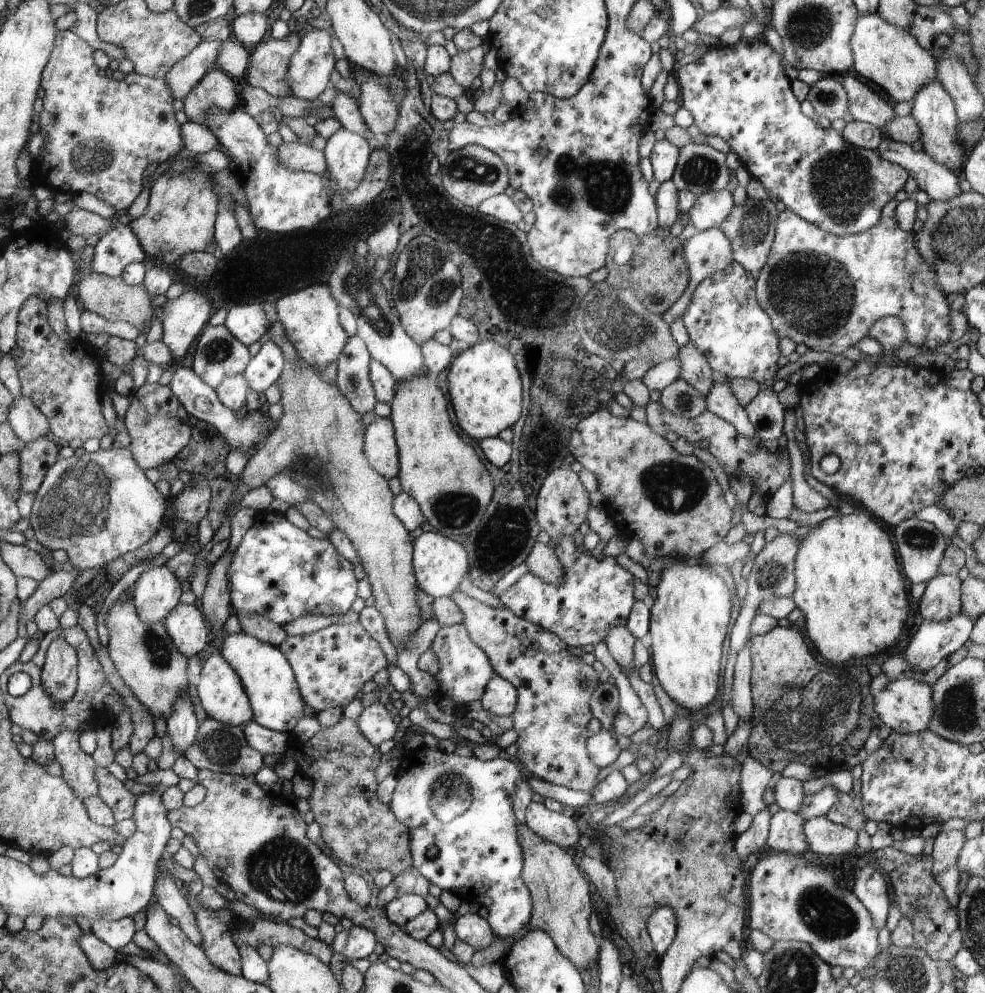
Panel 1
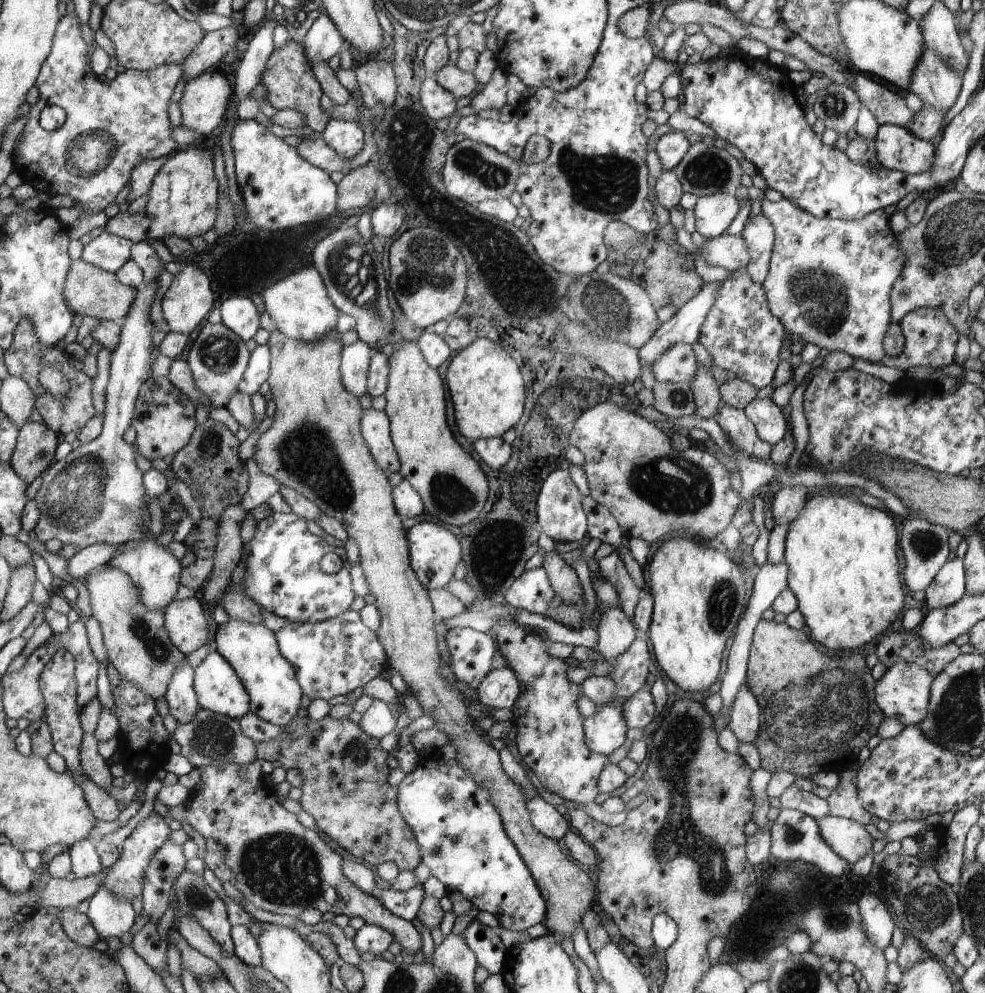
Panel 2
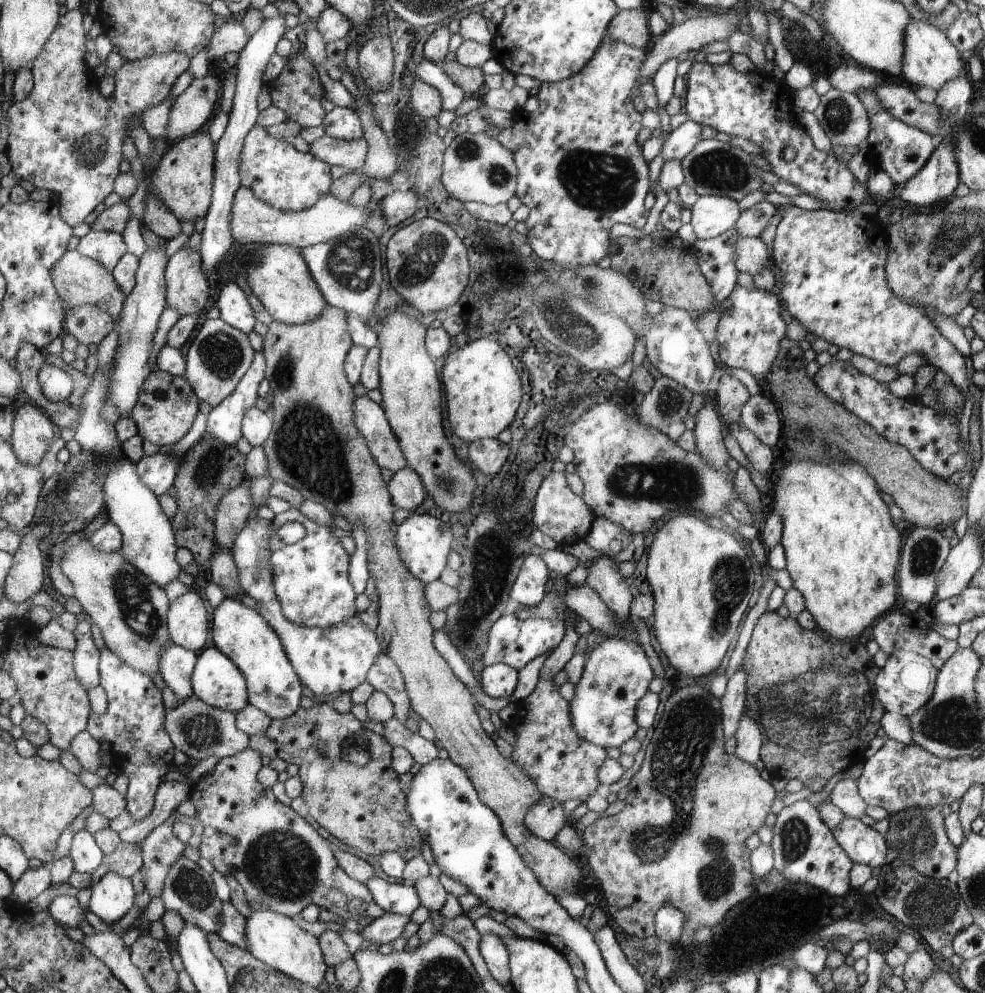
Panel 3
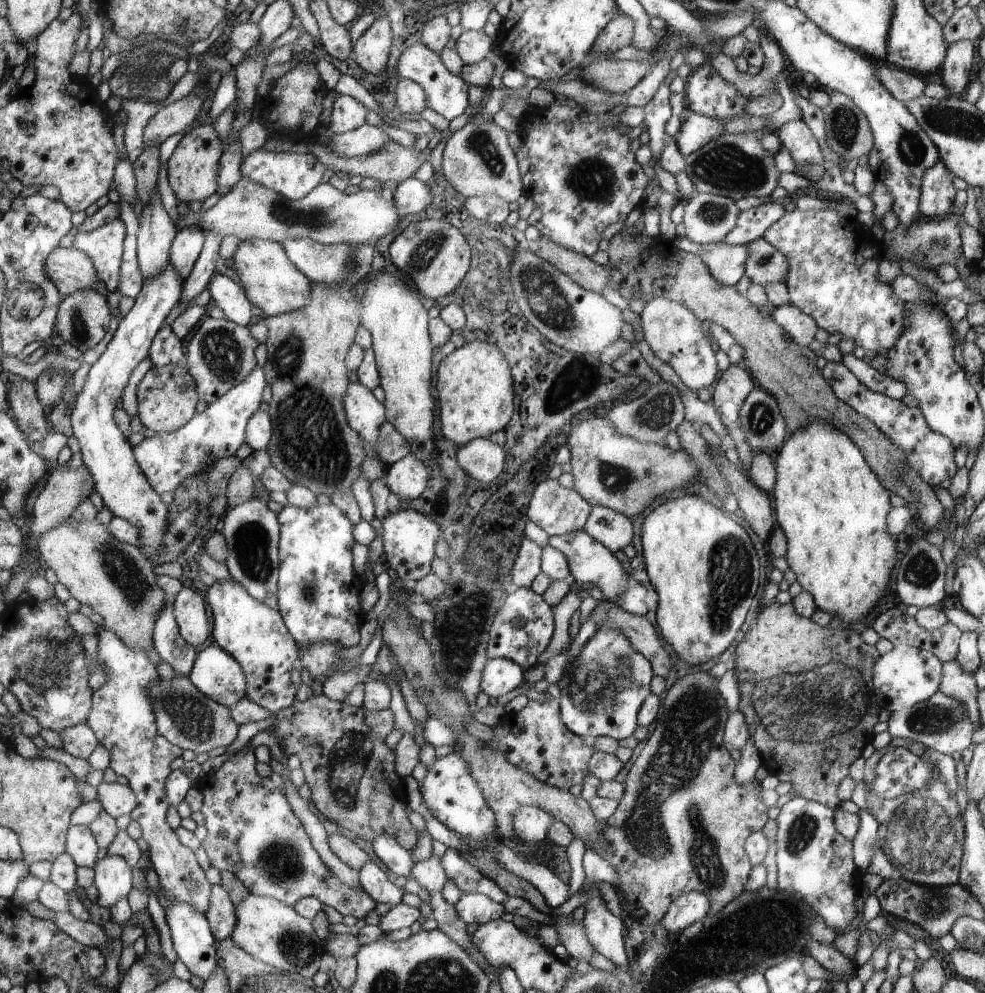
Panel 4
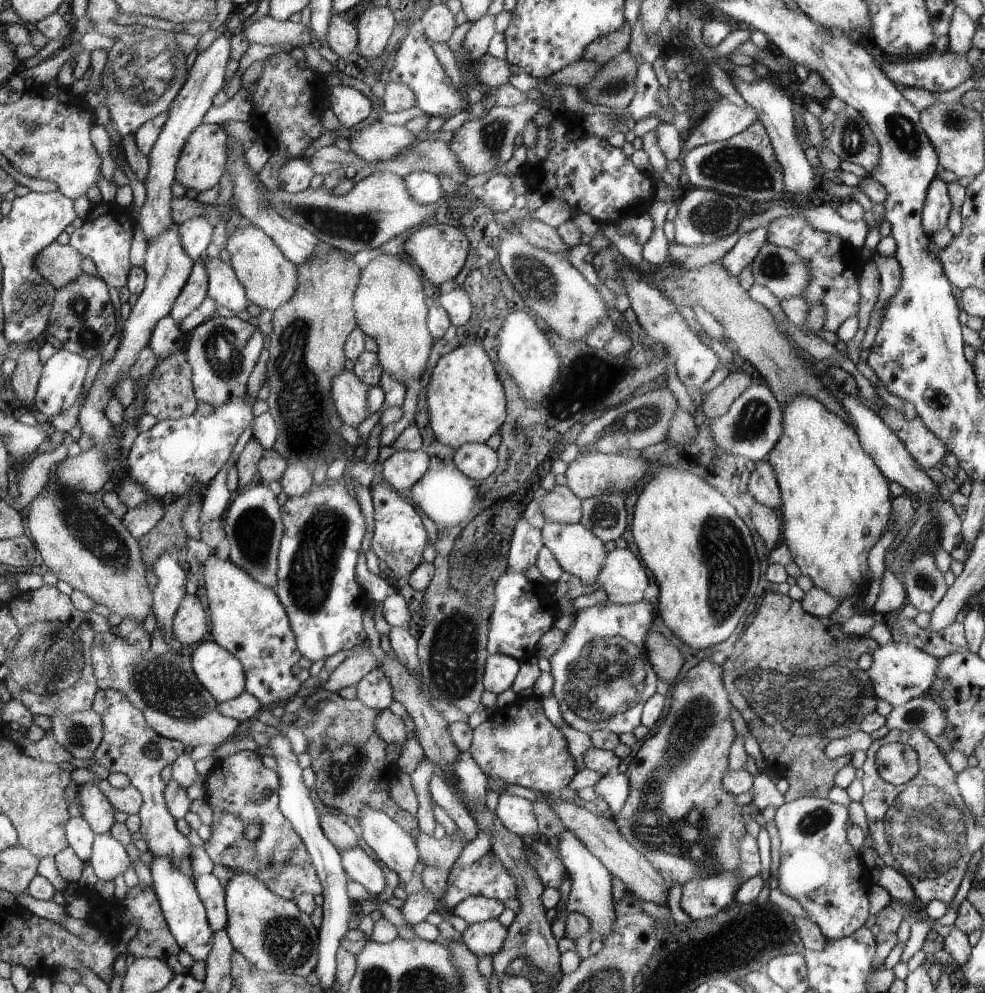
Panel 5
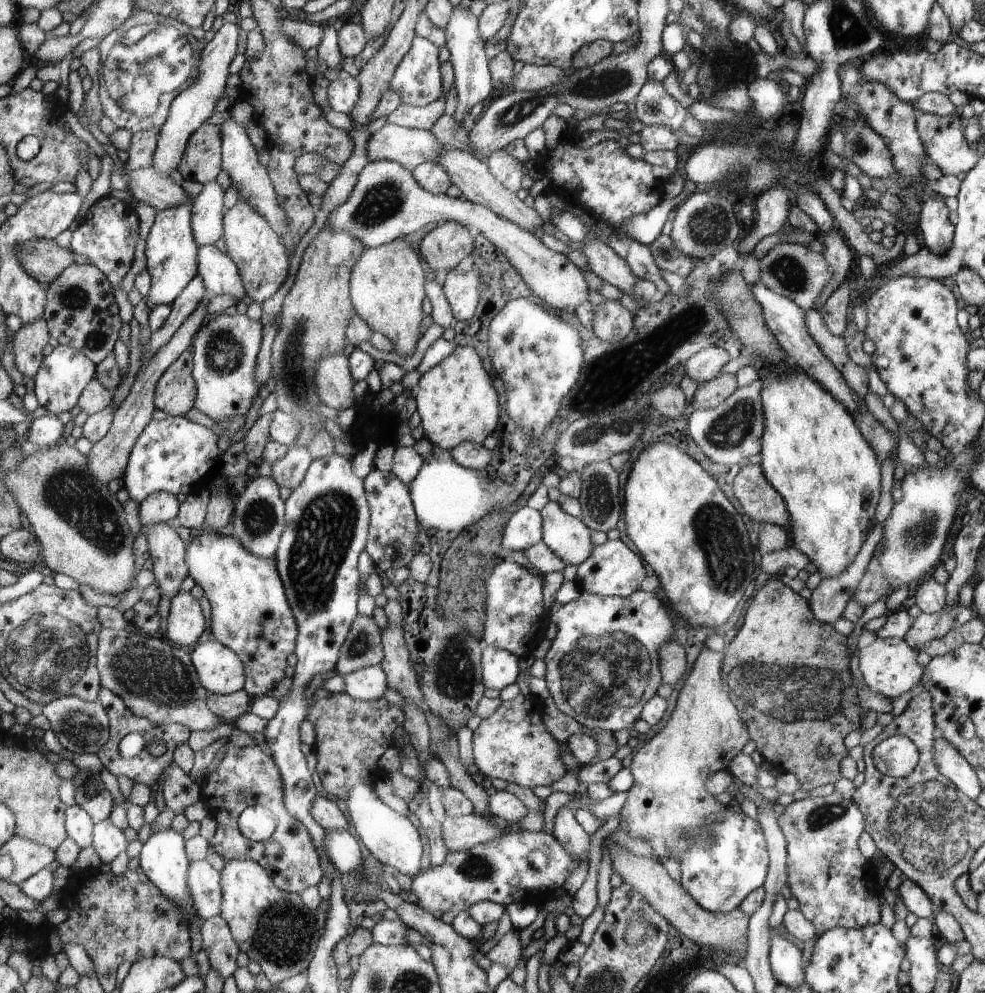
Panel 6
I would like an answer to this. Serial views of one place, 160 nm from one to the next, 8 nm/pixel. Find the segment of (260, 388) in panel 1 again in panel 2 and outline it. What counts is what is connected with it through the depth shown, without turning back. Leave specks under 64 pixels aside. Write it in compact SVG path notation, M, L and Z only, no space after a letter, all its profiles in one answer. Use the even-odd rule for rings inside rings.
M258 345L250 357L248 370L240 382L240 390L250 396L267 381L271 369L271 350L268 345Z

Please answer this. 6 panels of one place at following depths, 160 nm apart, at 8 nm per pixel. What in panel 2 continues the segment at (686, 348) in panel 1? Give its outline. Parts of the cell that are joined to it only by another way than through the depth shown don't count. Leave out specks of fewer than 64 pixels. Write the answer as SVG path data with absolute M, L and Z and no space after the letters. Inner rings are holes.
M700 364L695 377L692 379L692 382L689 382L689 385L693 390L693 397L697 406L694 415L705 419L713 418L717 408L722 403L722 399L719 384L714 379L710 369Z

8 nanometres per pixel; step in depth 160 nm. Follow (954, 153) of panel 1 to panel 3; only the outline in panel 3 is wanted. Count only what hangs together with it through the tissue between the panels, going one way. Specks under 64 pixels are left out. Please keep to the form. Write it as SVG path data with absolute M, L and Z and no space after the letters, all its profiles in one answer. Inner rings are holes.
M911 19L905 30L905 57L902 65L904 78L910 84L915 84L917 89L929 86L938 92L948 81L968 77L966 66L961 52L950 42L943 30L928 23Z

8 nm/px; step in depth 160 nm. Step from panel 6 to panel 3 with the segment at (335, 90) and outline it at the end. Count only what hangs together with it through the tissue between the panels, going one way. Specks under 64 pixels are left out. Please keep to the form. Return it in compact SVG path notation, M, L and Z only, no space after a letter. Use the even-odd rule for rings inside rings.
M335 107L326 113L323 124L325 134L332 138L355 141L364 136L361 119L349 108Z

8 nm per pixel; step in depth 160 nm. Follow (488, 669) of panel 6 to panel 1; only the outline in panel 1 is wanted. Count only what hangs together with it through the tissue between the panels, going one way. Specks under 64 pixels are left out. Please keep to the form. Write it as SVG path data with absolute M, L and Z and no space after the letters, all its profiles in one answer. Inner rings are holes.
M495 674L480 704L494 716L511 716L517 708L517 687Z

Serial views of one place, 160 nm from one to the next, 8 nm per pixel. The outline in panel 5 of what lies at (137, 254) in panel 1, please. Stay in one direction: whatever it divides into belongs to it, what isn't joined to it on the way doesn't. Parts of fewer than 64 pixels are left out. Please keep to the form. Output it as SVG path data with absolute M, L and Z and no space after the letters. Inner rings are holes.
M102 202L100 206L91 208L82 227L71 234L69 245L73 246L82 256L90 258L96 265L99 277L109 286L122 288L132 266L130 266L130 244L135 220L128 207L115 202Z

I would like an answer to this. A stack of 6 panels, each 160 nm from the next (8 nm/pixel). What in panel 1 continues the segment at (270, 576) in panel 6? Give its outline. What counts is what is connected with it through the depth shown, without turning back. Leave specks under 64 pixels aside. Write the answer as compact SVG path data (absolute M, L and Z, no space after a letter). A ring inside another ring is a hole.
M244 632L226 636L220 654L233 668L238 668L238 674L242 674L241 682L246 682L246 690L250 690L253 721L271 731L293 732L298 720L304 716L304 700L286 655L278 647L260 642Z

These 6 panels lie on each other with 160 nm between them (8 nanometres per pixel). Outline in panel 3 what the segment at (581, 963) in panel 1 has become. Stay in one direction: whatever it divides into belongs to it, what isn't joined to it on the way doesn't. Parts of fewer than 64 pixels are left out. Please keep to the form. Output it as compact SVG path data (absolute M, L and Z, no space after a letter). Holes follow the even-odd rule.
M329 304L325 306L320 317L316 317L313 321L310 321L304 325L287 325L286 323L281 323L278 321L272 321L272 323L268 325L268 332L265 336L263 336L263 344L261 348L261 351L265 356L265 378L268 379L268 382L271 386L269 399L270 404L273 406L272 414L274 415L270 436L261 444L261 447L265 450L267 456L267 472L274 481L282 481L290 486L293 486L296 490L299 490L303 494L303 497L306 500L311 500L312 502L325 506L328 509L328 512L331 512L333 516L343 516L344 518L347 518L350 524L352 524L354 527L361 528L367 534L369 544L367 551L368 570L370 571L371 577L374 578L378 593L378 624L375 630L376 637L381 643L383 652L385 652L396 663L396 666L398 666L400 672L403 674L405 689L408 693L412 710L417 712L433 728L433 731L435 732L435 740L440 742L440 746L442 746L442 748L446 748L446 752L449 754L449 759L452 762L457 763L458 766L461 766L465 770L465 773L469 775L469 778L473 781L473 785L476 787L478 794L482 798L482 802L490 806L497 813L497 817L501 819L501 825L504 827L506 836L515 846L518 854L521 854L522 860L524 860L524 862L532 869L532 872L534 872L537 878L541 881L542 886L553 895L559 891L566 891L567 893L576 895L576 892L578 892L578 890L576 890L576 888L578 888L578 882L582 880L582 872L580 872L580 868L576 866L576 862L574 862L574 860L570 860L570 858L568 858L568 854L566 854L566 858L564 858L564 852L562 852L560 847L554 847L553 844L548 842L545 838L538 838L538 835L535 835L525 822L526 814L529 813L529 809L532 808L533 804L536 804L536 802L540 801L543 797L540 788L538 788L533 779L531 779L529 775L527 775L525 771L517 765L517 763L514 763L512 759L507 759L505 755L498 750L498 744L492 741L490 734L486 733L484 728L482 728L480 717L478 717L479 707L476 705L473 696L470 695L468 688L466 688L466 686L460 680L458 680L458 678L456 678L453 667L451 667L448 663L448 659L446 659L445 656L443 656L439 651L434 650L434 646L432 646L432 632L434 632L434 630L432 630L432 622L430 620L430 616L432 616L432 610L430 610L429 602L426 602L426 598L424 598L424 583L421 581L421 579L416 578L416 576L411 573L411 570L403 561L402 554L397 546L397 538L395 537L397 534L397 528L396 524L394 524L394 506L392 506L393 502L390 502L391 494L388 494L389 486L386 486L386 482L384 482L384 478L382 478L382 474L380 474L380 468L378 468L378 462L373 457L372 450L368 450L368 442L365 438L365 435L363 435L361 431L357 429L355 422L354 390L352 390L352 386L350 386L347 376L344 376L343 369L344 358L346 358L346 355L348 354L348 351L352 345L353 339L349 334L347 312L330 306Z

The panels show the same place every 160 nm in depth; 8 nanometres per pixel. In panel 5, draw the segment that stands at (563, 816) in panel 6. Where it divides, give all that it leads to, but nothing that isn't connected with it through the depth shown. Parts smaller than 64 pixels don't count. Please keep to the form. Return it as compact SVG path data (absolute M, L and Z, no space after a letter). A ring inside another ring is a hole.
M566 828L559 838L559 845L559 853L565 865L565 870L572 880L572 886L565 908L557 913L554 921L565 916L567 917L571 912L579 912L589 920L589 934L592 936L592 939L603 941L613 933L616 922L617 912L612 898L613 876L602 862L582 844L582 841Z

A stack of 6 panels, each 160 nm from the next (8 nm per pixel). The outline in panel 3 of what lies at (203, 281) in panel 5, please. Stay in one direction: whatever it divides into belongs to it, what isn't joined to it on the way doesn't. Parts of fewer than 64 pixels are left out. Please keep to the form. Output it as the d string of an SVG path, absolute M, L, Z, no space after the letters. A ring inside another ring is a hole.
M284 14L271 19L264 19L259 30L249 38L246 46L239 52L238 68L236 76L236 91L231 111L229 112L229 121L222 135L222 138L216 143L216 170L213 178L213 196L212 206L204 217L204 230L201 233L200 256L205 270L209 273L216 268L216 264L230 252L232 244L235 243L231 233L231 214L235 199L235 192L242 187L239 175L239 160L243 147L243 140L246 138L250 129L257 124L258 111L258 94L263 86L262 77L266 64L270 57L278 50L278 44L285 36L286 25L284 25Z

